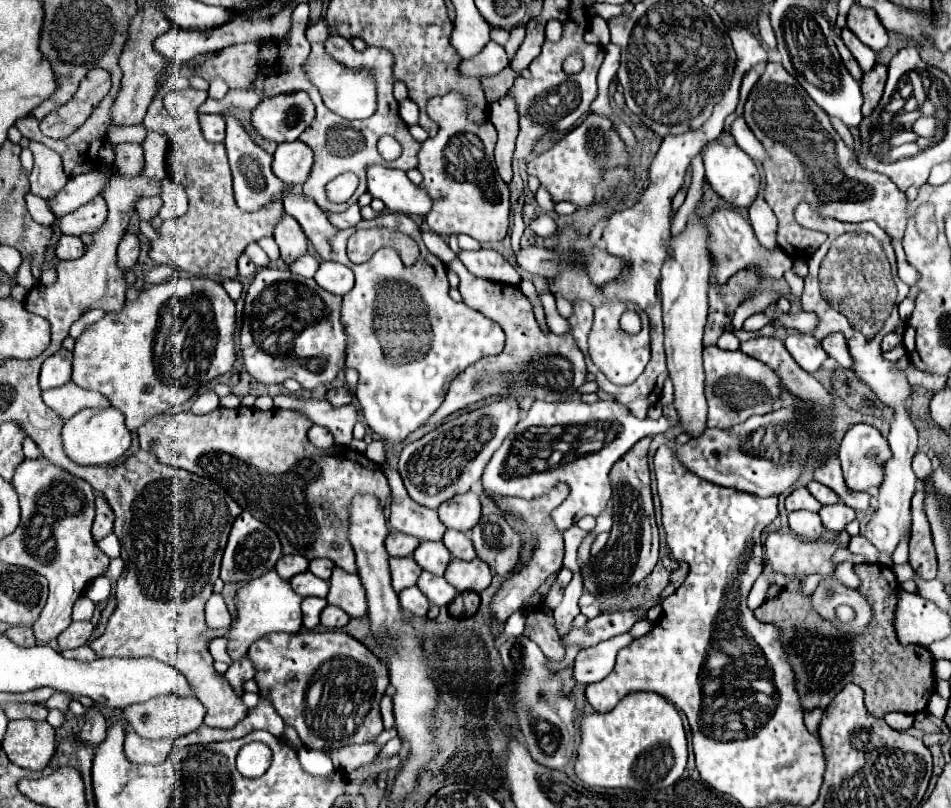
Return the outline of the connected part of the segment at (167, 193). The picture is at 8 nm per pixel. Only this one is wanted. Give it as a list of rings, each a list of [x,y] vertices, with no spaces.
[[[162,179],[162,209],[158,213],[160,219],[174,219],[186,213],[188,209],[188,197],[186,191],[180,183],[176,183],[174,179]]]

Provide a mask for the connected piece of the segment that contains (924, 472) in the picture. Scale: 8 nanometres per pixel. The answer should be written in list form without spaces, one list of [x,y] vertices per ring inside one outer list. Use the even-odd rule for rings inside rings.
[[[916,453],[914,455],[914,463],[912,463],[912,467],[914,467],[914,473],[916,473],[916,477],[920,479],[920,481],[928,481],[930,479],[930,473],[932,473],[932,463],[930,463],[930,459],[924,455],[924,453]]]

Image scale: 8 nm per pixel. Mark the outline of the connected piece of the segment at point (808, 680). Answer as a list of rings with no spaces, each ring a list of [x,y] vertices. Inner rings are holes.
[[[854,565],[860,577],[858,591],[870,599],[872,621],[862,635],[846,635],[828,619],[822,619],[810,603],[808,595],[798,591],[800,579],[790,579],[778,597],[764,601],[754,615],[762,623],[772,623],[786,639],[784,645],[792,651],[788,661],[796,675],[796,691],[802,709],[826,709],[846,683],[856,683],[864,689],[864,703],[870,715],[884,717],[890,711],[920,713],[926,709],[934,693],[934,659],[926,647],[908,645],[906,649],[894,637],[894,605],[898,597],[898,581],[884,565]],[[802,635],[802,637],[800,637]],[[838,639],[838,641],[828,641]],[[810,647],[810,651],[808,651]]]

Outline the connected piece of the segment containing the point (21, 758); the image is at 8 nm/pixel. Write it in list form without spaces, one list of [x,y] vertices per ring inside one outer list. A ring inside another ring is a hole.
[[[32,719],[10,721],[2,749],[14,765],[42,771],[56,751],[54,727],[50,727],[46,721]]]

